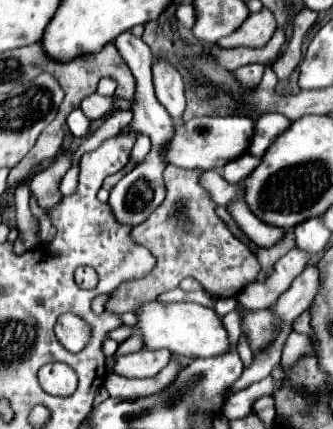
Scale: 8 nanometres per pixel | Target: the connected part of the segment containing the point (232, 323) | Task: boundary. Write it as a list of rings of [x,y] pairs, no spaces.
[[[234,310],[234,312],[230,312],[230,314],[226,314],[224,318],[222,318],[222,322],[224,322],[224,326],[226,326],[226,330],[228,330],[228,334],[230,334],[230,342],[238,342],[238,338],[240,338],[240,334],[242,334],[242,330],[240,330],[240,314]]]

